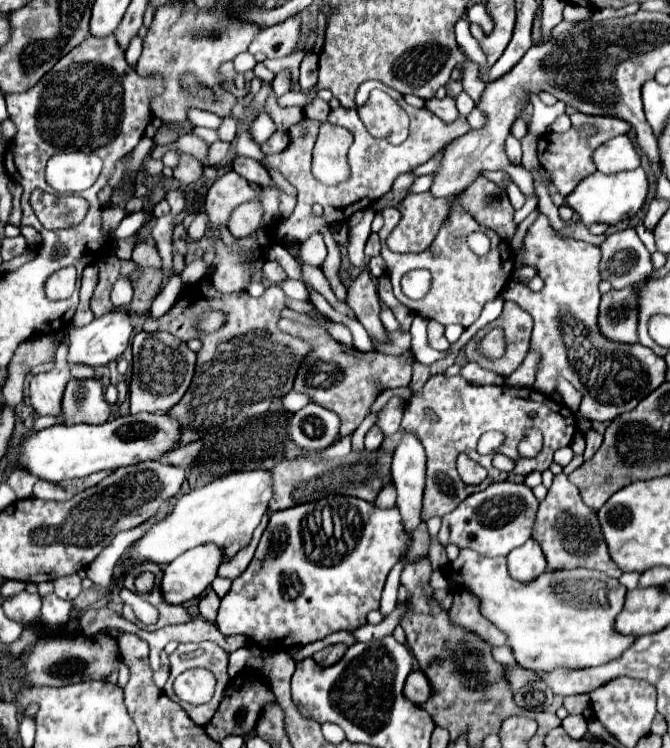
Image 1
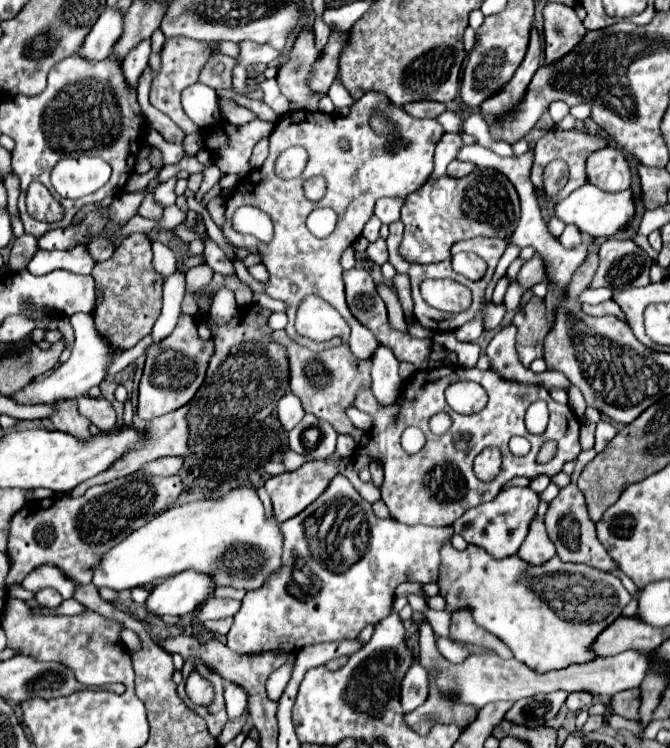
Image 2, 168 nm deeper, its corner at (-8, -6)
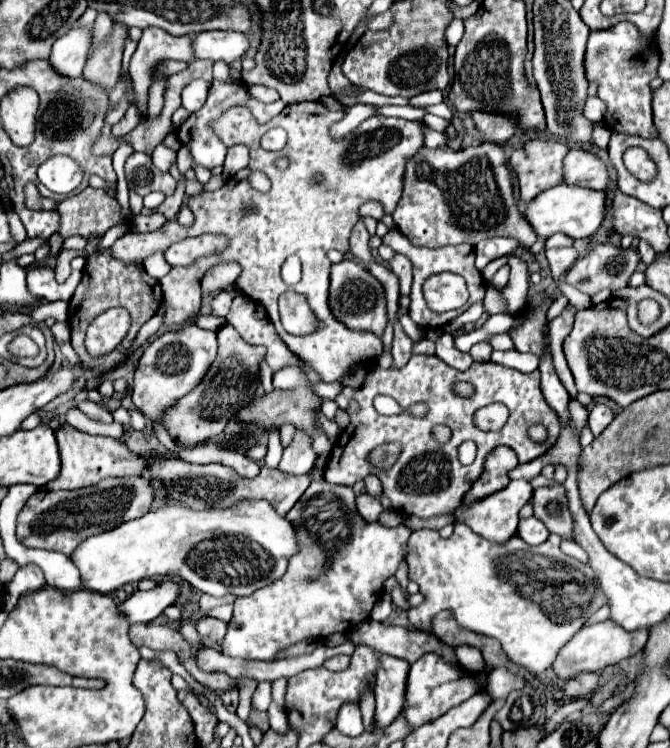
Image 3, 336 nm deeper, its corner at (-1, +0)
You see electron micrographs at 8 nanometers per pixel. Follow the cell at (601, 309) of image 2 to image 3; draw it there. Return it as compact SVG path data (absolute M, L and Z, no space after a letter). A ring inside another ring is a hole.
M563 310L555 320L549 322L549 332L547 332L547 338L549 338L549 348L551 348L552 360L557 376L561 378L563 386L567 388L567 392L571 394L571 398L575 398L577 394L577 388L569 366L567 366L567 360L565 360L565 354L563 354L563 340L569 336L571 328L573 328L573 314L569 310Z

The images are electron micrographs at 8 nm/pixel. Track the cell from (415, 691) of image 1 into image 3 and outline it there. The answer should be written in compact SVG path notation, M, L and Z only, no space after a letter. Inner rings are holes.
M379 654L379 668L375 682L377 708L375 708L373 732L387 728L401 714L405 702L407 672L409 672L409 664L405 660Z

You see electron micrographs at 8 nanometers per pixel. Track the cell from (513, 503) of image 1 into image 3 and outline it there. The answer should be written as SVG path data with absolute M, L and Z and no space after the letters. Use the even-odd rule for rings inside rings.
M511 480L507 488L475 502L473 506L465 506L461 510L457 510L457 522L467 524L473 532L481 534L483 538L491 540L491 542L507 542L515 532L517 532L517 524L519 524L519 510L521 506L525 506L531 500L533 488L527 480Z

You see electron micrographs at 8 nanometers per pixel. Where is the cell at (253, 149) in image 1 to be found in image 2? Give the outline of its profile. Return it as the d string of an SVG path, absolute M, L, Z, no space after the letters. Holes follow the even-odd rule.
M252 120L244 126L234 126L228 122L220 122L212 128L212 140L208 140L206 148L218 156L218 168L224 174L236 174L240 178L250 174L250 154L252 148L264 134L270 134L274 128L272 122Z

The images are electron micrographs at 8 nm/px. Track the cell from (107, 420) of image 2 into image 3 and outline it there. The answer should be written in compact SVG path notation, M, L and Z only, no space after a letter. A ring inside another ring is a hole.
M81 402L79 406L77 406L87 418L91 418L91 420L99 420L99 422L113 422L113 416L111 416L111 412L105 408L105 406L101 406L101 404L95 404L95 402Z

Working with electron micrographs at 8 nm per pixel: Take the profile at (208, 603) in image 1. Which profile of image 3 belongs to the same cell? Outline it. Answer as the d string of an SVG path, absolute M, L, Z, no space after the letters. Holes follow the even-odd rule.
M211 616L199 618L195 622L195 628L197 628L203 644L209 644L209 646L221 644L223 638L225 638L225 632L227 632L227 624L217 620L217 618L211 618Z

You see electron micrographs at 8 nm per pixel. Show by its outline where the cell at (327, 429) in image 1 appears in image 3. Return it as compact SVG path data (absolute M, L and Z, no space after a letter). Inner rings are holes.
M297 430L293 442L283 450L279 470L285 474L293 474L293 476L307 474L313 468L315 460L317 460L317 454L309 446L309 436Z

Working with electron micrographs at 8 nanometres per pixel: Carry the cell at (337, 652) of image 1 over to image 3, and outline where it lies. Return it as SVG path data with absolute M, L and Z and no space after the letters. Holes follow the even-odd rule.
M333 656L333 658L325 660L323 666L325 666L327 670L331 670L331 672L341 672L341 670L345 670L345 668L349 666L349 662L351 662L349 656Z

